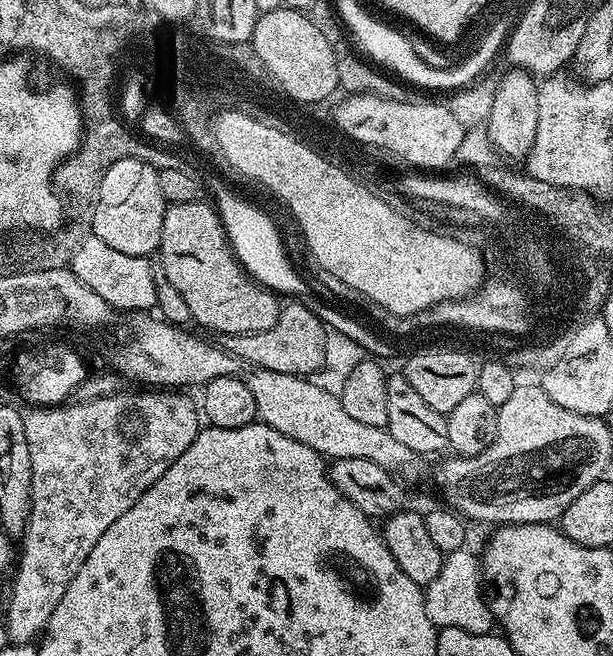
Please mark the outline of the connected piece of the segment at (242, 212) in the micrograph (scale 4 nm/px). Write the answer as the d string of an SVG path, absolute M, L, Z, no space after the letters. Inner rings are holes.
M224 184L214 185L212 196L214 207L220 213L220 221L224 223L224 228L228 231L228 243L232 245L232 250L244 271L253 280L277 294L289 292L292 295L289 297L303 297L300 295L309 288L310 284L305 273L300 271L297 261L295 259L292 261L294 252L287 248L290 232L280 229L272 221L272 216L266 209L243 200L238 193L231 192Z

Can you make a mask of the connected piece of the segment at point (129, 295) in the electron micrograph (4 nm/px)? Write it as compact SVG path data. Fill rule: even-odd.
M91 234L80 240L78 250L74 250L72 273L80 279L102 302L106 302L112 309L124 312L144 312L155 309L156 306L156 277L157 269L152 269L153 261L147 256L122 254L122 250L114 250L114 246L106 246L102 238Z

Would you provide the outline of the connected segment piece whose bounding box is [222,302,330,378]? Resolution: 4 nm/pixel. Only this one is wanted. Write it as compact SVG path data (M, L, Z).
M285 303L281 307L278 322L274 322L274 326L270 326L270 330L225 336L222 340L222 347L230 354L234 354L254 366L262 366L266 370L274 370L278 374L290 374L305 378L315 377L315 372L323 366L324 359L328 356L329 329L312 312L307 303L288 303L292 304Z

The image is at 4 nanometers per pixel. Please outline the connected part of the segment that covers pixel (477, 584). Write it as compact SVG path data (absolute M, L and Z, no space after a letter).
M462 547L445 555L438 578L424 588L426 614L437 629L457 628L470 634L489 634L493 631L494 621L488 609L480 561L477 553L468 551L467 547Z

